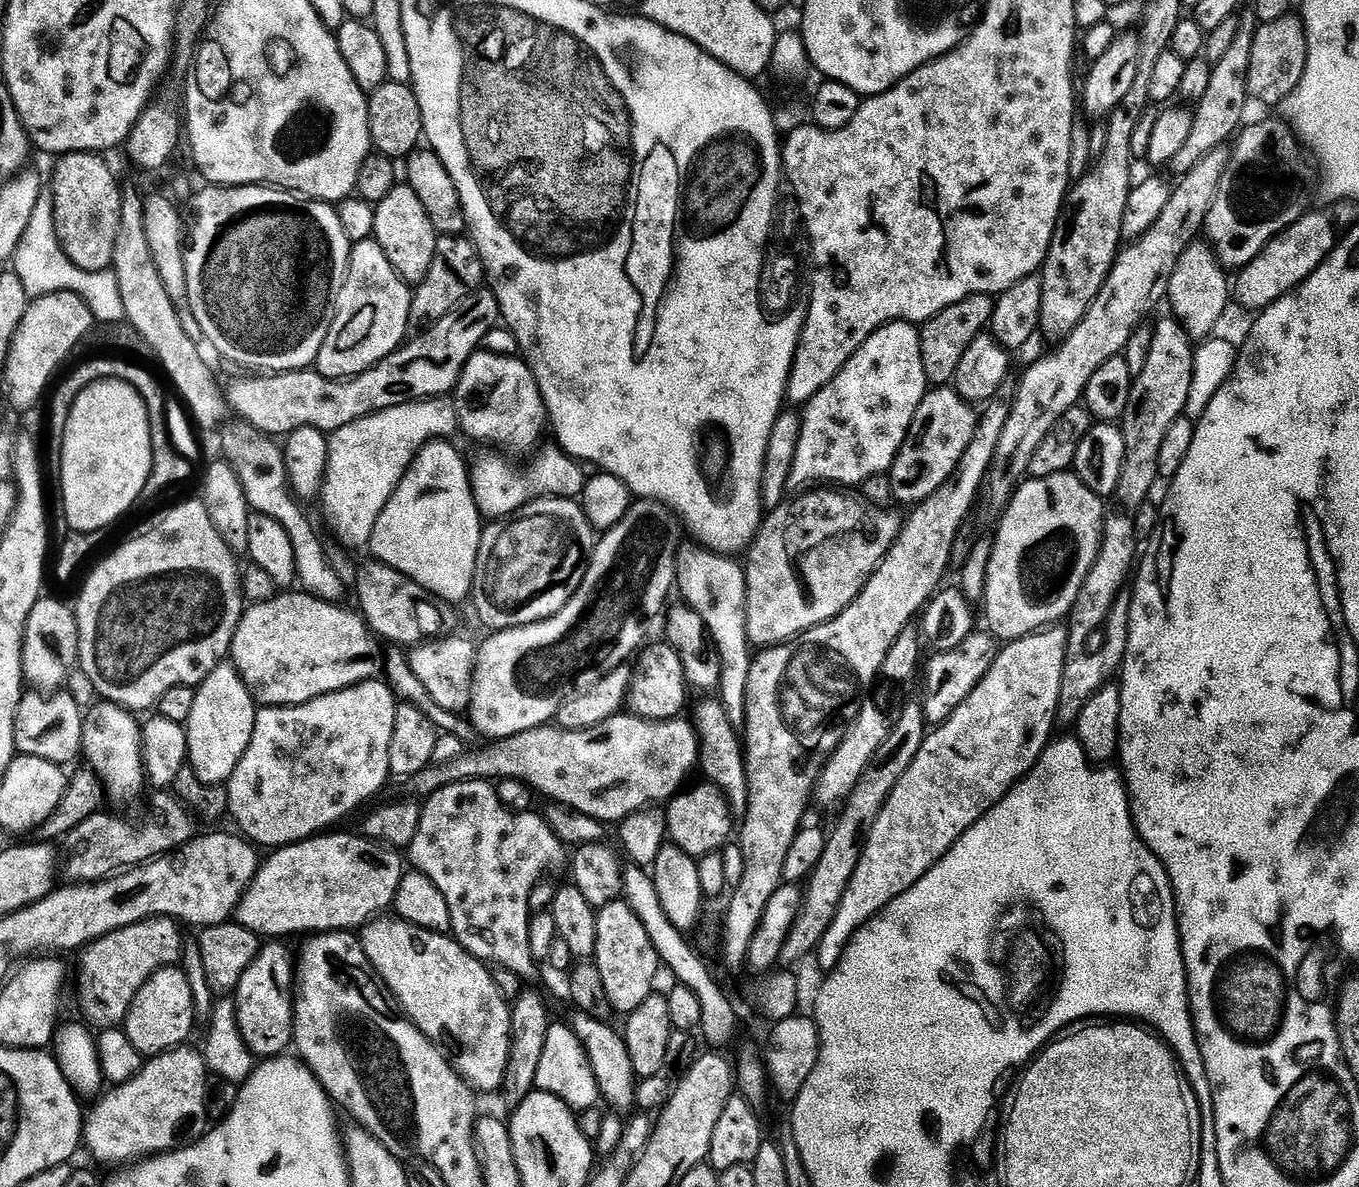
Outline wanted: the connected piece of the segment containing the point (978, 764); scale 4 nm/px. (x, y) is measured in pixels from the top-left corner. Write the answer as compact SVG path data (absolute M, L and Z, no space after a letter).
M1049 626L1041 631L1032 632L1029 636L1023 636L1021 640L1013 640L1005 643L1003 647L997 651L995 662L992 663L990 670L982 678L982 682L978 682L978 686L970 694L970 698L966 698L966 702L962 702L962 706L958 706L958 710L954 710L954 714L950 714L950 718L946 723L933 727L931 731L925 735L922 746L914 758L914 762L910 762L906 774L902 774L898 786L894 786L890 798L882 806L882 810L878 814L878 822L874 822L874 826L866 833L864 853L858 862L858 870L854 870L854 878L850 878L850 886L846 886L846 894L838 906L838 914L834 914L834 922L830 922L830 926L826 930L826 934L822 938L819 948L817 948L814 953L815 959L820 959L820 964L824 967L824 970L835 968L836 963L843 958L844 951L848 949L848 944L852 941L852 937L856 935L857 930L863 928L869 920L874 919L891 900L898 898L906 890L913 888L913 886L915 886L915 884L955 846L956 841L959 840L960 837L965 836L965 834L967 834L1007 792L1012 791L1012 789L1031 772L1032 767L1038 763L1040 755L1044 753L1044 749L1048 747L1050 741L1053 739L1054 733L1052 733L1052 727L1058 724L1062 674L1064 673L1064 660L1067 656L1068 628L1064 626Z

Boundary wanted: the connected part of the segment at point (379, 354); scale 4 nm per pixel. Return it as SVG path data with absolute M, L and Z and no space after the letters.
M373 238L353 244L336 317L326 334L326 342L322 342L322 350L318 350L315 371L331 380L348 380L385 360L409 335L412 294L413 289L390 266L390 258L386 258L386 250L382 250L378 241Z

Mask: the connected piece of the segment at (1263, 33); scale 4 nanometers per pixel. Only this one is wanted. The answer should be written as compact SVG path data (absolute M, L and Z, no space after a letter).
M1289 14L1269 24L1260 24L1250 52L1247 95L1260 104L1283 105L1298 82L1302 82L1307 61L1308 33L1305 32L1303 19L1299 15Z

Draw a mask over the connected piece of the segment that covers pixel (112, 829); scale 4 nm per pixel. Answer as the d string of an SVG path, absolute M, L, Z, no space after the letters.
M156 790L151 794L152 801L144 812L144 820L137 824L124 816L111 816L108 810L101 810L63 836L63 875L65 872L69 881L78 884L94 884L97 880L117 875L121 870L149 863L193 839L193 813L171 791Z

